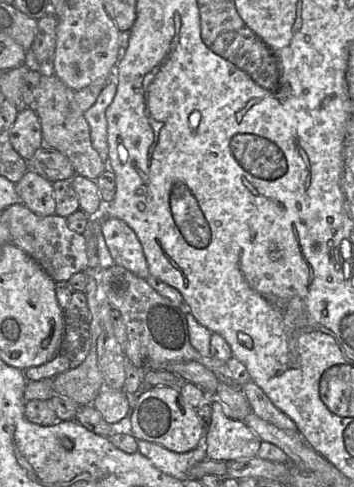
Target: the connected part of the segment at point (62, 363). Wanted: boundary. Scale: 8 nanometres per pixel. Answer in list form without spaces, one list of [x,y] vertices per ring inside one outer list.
[[[74,291],[63,311],[64,337],[57,355],[49,362],[24,371],[28,380],[38,381],[78,367],[91,346],[90,311],[84,292]]]

